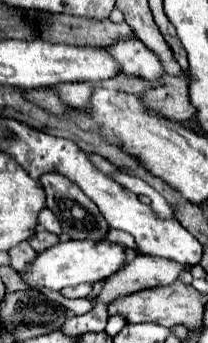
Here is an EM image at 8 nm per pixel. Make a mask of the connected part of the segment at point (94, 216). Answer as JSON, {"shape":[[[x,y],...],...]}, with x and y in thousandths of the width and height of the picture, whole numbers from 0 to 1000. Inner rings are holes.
{"shape":[[[226,501],[188,519],[188,531],[226,566],[226,601],[274,630],[274,641],[293,647],[303,676],[322,676],[351,700],[505,694],[524,659],[514,659],[495,624],[466,612],[466,595],[418,566],[399,566],[399,554],[361,531],[341,531],[332,519],[313,519],[284,501]]]}

